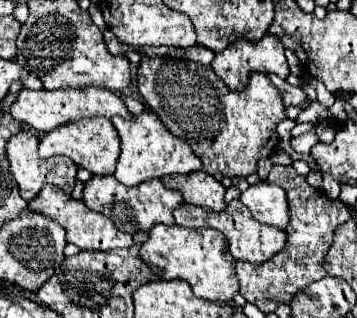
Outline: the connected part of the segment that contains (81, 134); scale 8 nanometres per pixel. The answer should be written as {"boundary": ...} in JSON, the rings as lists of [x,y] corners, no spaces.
{"boundary":[[[82,119],[70,125],[62,125],[60,129],[54,129],[40,139],[40,157],[50,159],[54,155],[70,157],[78,167],[84,167],[92,175],[112,175],[120,155],[120,139],[114,125],[108,119]]]}

